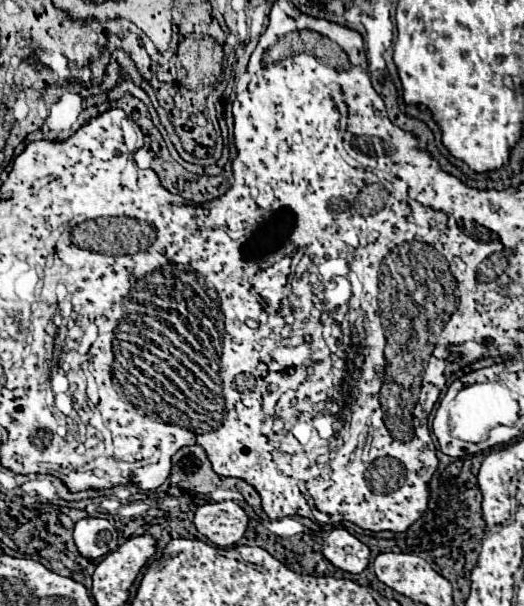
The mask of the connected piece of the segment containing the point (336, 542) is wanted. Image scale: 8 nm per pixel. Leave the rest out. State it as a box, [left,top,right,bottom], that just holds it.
[323,528,369,574]

